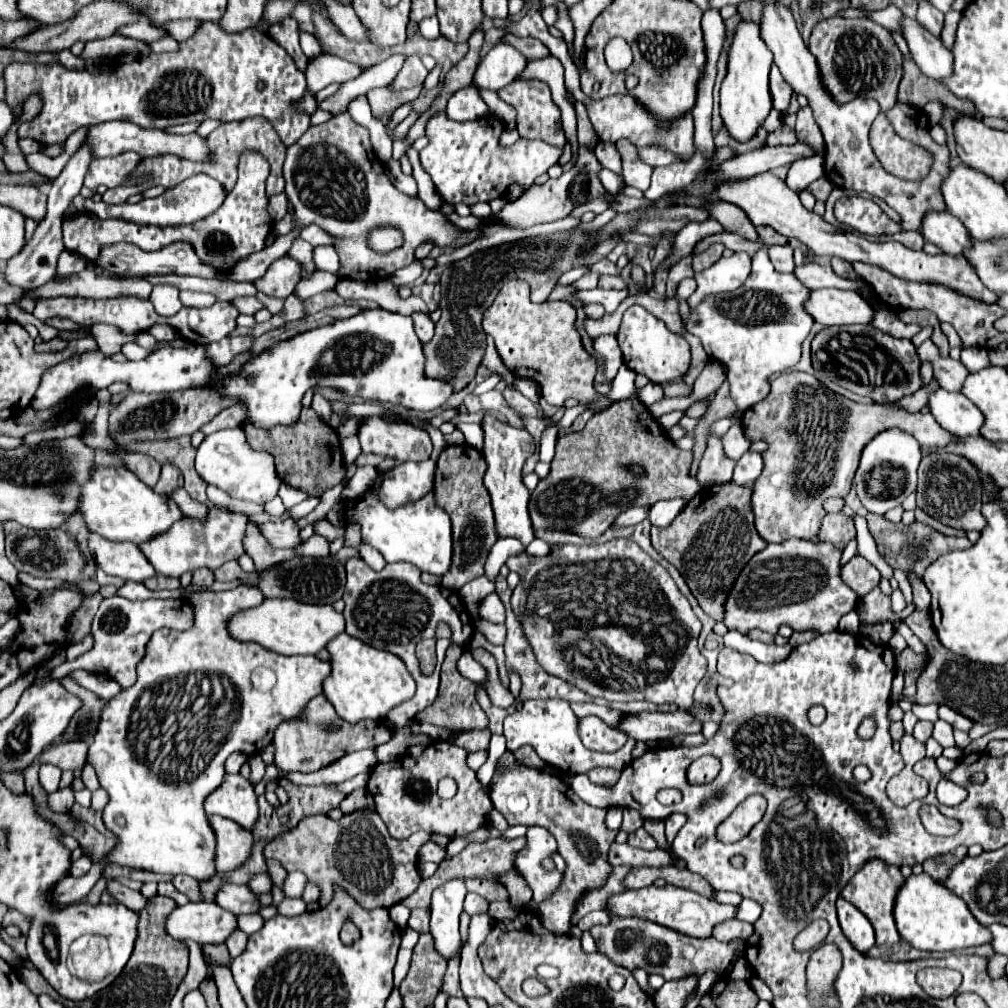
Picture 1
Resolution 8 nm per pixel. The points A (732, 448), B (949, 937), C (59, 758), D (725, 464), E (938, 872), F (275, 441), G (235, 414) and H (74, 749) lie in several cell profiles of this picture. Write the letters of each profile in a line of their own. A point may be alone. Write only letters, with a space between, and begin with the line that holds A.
A
B
C H
D
E
F
G

